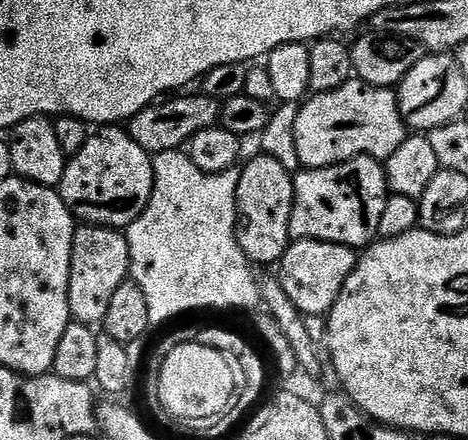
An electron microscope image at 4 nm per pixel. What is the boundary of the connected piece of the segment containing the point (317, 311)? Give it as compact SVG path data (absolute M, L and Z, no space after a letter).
M313 238L289 241L286 252L278 263L278 279L294 307L304 316L326 316L338 300L346 280L356 267L357 251L350 246L323 242Z

